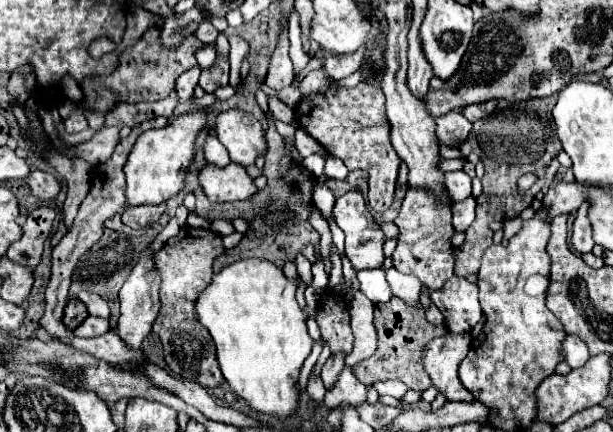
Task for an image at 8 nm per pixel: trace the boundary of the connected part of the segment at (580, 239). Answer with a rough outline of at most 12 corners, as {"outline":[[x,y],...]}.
{"outline":[[589,202],[577,210],[573,222],[573,246],[577,252],[591,252]]}

